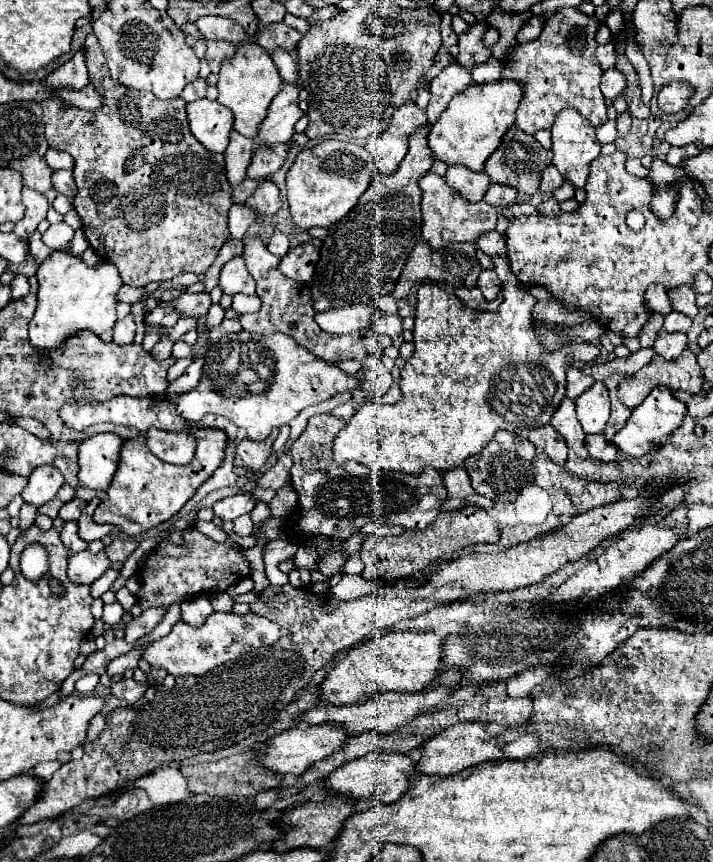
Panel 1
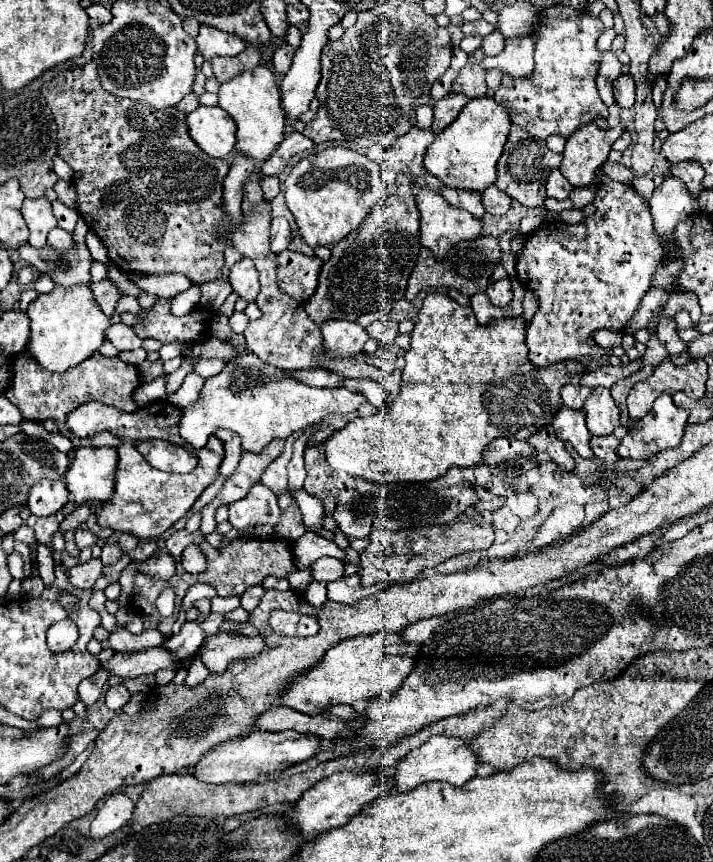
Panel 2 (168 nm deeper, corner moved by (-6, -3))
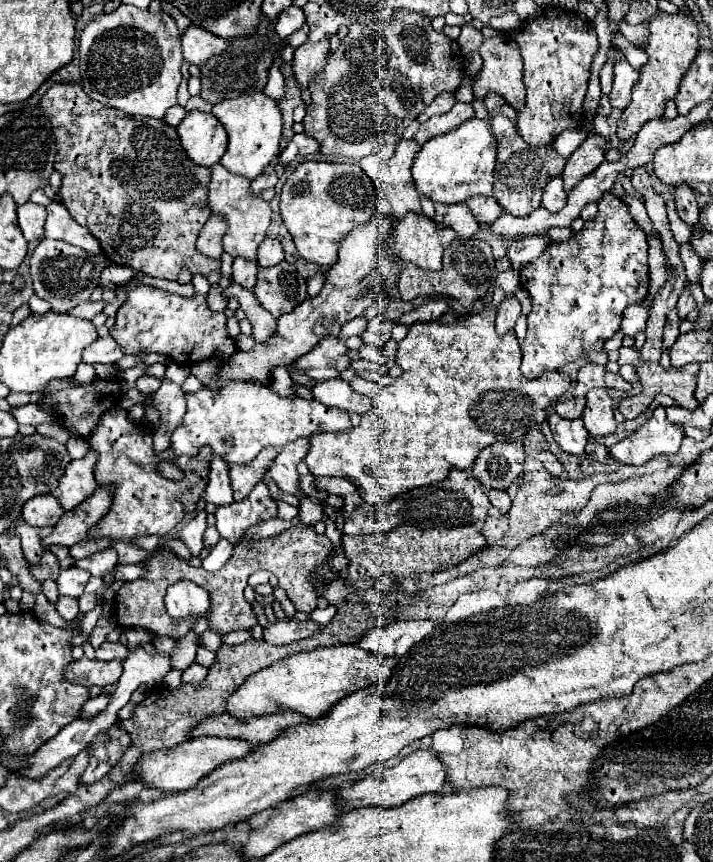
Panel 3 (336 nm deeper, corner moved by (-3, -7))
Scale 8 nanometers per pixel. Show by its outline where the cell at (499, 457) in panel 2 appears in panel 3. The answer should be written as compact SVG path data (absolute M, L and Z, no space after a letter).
M493 443L475 459L471 473L485 489L509 489L513 479L523 475L525 453L521 443Z

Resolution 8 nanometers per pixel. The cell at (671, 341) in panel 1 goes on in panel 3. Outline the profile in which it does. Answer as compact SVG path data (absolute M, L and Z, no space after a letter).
M673 309L669 315L667 315L667 323L665 323L665 329L663 329L663 349L669 349L675 339L679 337L679 317L677 317L677 311Z

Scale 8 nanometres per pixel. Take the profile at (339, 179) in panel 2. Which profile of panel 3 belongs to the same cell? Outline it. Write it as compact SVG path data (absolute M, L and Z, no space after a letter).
M305 161L287 177L279 209L301 257L319 267L331 267L337 261L339 243L345 235L375 213L377 189L369 175L355 163Z

